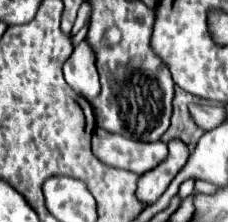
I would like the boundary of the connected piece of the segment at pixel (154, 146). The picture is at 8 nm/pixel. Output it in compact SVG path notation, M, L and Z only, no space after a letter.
M97 128L93 134L93 154L103 164L123 168L141 176L159 166L167 158L167 144L161 140L135 142Z

